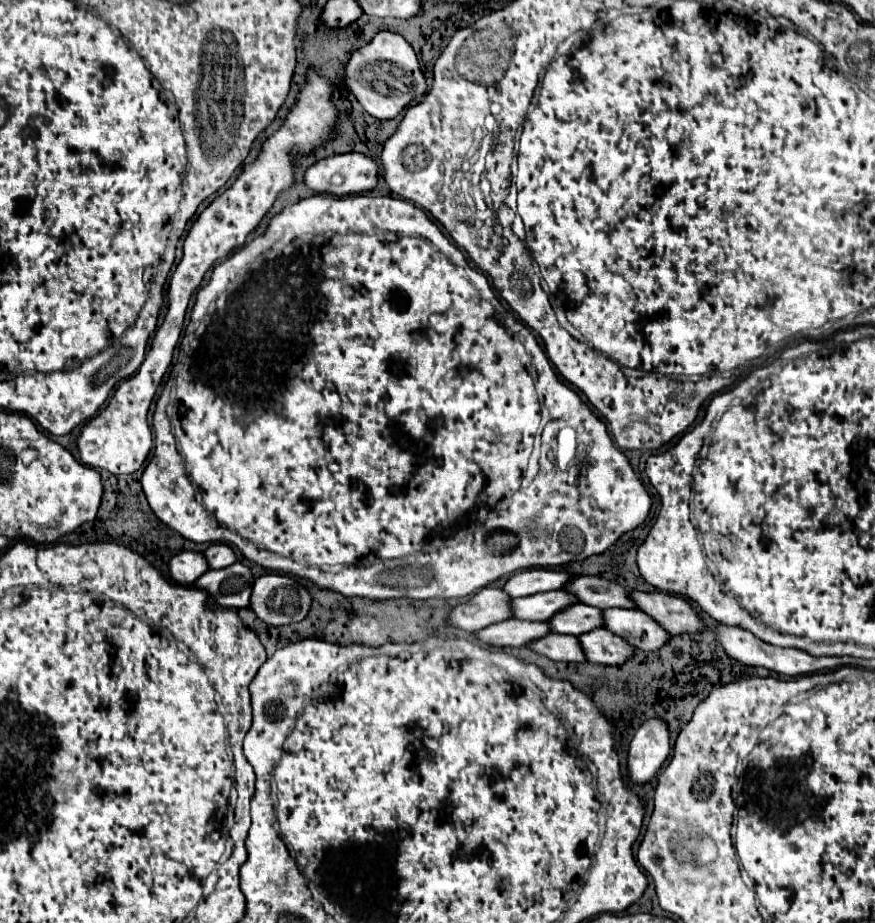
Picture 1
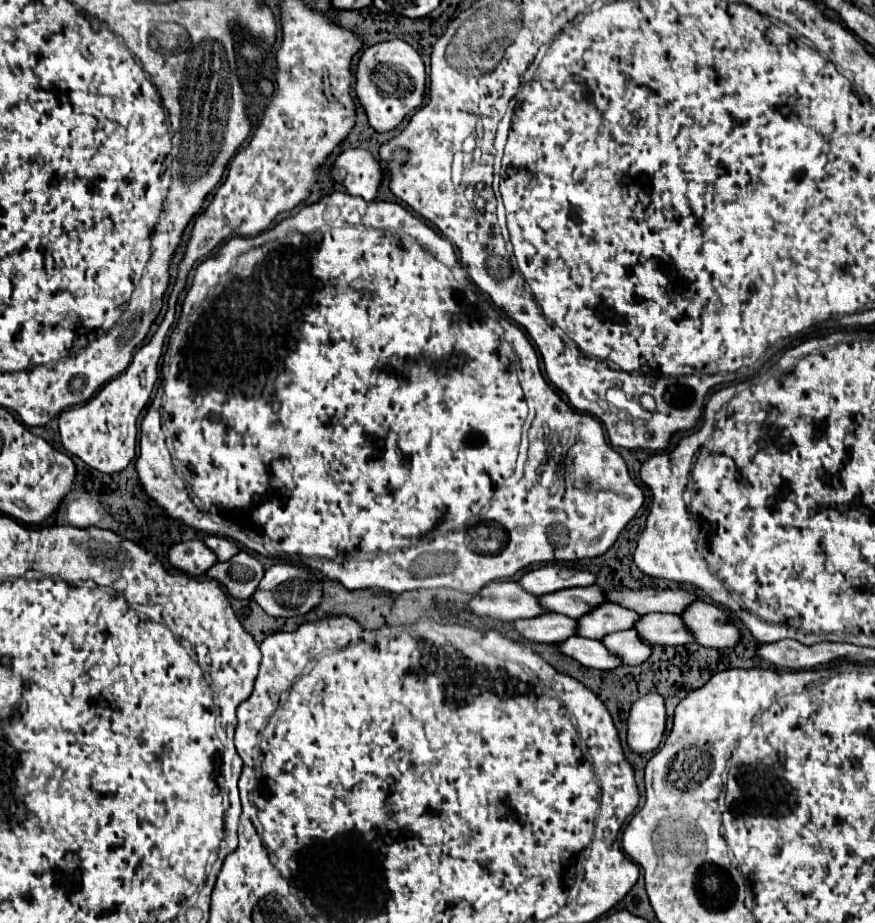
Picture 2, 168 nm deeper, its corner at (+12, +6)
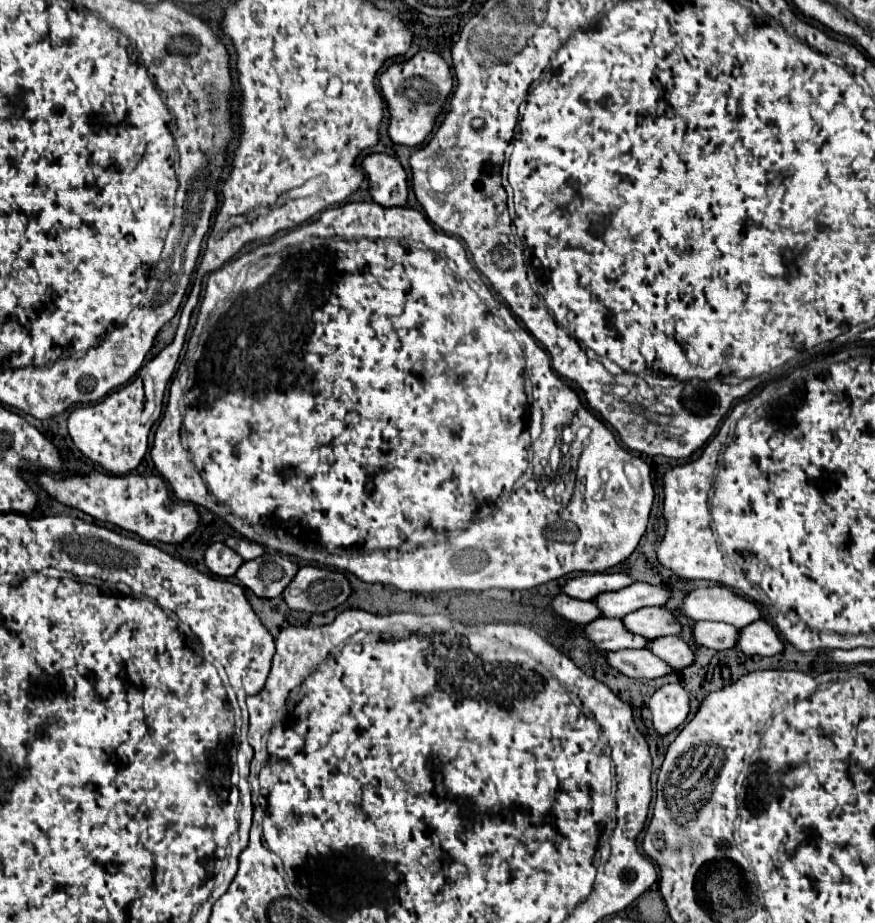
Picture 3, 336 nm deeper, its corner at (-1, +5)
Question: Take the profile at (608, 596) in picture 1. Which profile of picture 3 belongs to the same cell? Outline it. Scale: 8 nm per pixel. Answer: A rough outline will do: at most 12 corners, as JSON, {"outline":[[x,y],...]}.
{"outline":[[720,585],[686,593],[694,621],[744,627],[762,617],[752,601]]}

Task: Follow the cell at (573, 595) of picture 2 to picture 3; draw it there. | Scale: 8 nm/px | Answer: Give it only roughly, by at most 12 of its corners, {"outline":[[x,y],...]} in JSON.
{"outline":[[648,583],[600,593],[604,617],[624,617],[640,607],[664,605],[668,591]]}

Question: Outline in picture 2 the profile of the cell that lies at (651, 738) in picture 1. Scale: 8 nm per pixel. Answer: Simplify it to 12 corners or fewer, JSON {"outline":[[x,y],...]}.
{"outline":[[649,692],[631,706],[627,742],[633,752],[661,744],[667,712]]}

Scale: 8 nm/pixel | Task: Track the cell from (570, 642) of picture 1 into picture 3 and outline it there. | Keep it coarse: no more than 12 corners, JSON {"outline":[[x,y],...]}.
{"outline":[[648,649],[608,651],[606,661],[626,677],[672,673]]}

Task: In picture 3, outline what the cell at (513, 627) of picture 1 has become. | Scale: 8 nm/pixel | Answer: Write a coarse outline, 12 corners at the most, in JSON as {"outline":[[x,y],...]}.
{"outline":[[598,617],[582,627],[604,651],[644,649],[646,639],[624,631],[620,619]]}

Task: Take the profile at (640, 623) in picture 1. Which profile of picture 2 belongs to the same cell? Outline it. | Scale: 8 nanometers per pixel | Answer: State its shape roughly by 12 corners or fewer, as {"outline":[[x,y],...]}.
{"outline":[[645,614],[635,630],[653,644],[695,644],[675,614]]}

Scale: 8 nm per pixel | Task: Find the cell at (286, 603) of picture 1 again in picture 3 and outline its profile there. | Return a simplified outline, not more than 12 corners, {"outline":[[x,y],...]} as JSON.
{"outline":[[304,565],[282,597],[292,611],[326,613],[350,595],[336,569]]}

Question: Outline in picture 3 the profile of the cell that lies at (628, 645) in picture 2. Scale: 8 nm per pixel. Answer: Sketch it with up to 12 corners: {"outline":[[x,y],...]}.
{"outline":[[674,635],[650,639],[646,649],[674,669],[694,661],[688,643]]}

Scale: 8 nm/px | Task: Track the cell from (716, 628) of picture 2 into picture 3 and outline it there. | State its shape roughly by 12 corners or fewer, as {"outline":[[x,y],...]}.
{"outline":[[758,619],[738,629],[734,649],[746,655],[782,653],[776,631]]}

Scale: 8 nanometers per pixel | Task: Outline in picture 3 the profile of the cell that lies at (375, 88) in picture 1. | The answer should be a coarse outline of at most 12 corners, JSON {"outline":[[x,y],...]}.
{"outline":[[438,53],[378,79],[390,139],[420,145],[454,87]]}

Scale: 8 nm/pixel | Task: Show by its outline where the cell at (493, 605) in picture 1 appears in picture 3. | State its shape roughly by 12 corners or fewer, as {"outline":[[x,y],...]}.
{"outline":[[556,595],[552,609],[566,621],[588,623],[600,617],[592,601]]}

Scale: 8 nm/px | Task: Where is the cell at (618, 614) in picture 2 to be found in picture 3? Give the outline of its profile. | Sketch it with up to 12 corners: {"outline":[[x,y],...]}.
{"outline":[[642,607],[622,617],[630,633],[646,639],[678,635],[672,611]]}

